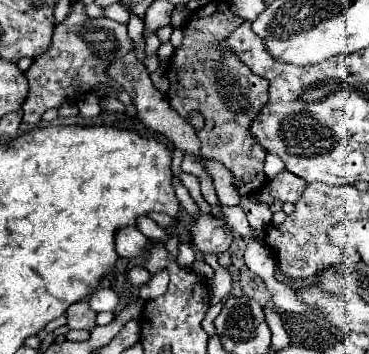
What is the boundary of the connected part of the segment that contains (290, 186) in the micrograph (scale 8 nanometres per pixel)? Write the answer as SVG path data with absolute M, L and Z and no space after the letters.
M283 170L273 180L269 180L267 190L271 192L273 198L277 198L281 202L297 202L301 198L301 192L305 190L305 186L307 186L305 180L291 174L289 170Z

